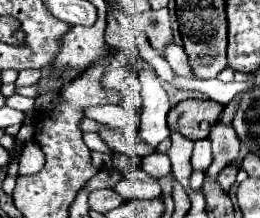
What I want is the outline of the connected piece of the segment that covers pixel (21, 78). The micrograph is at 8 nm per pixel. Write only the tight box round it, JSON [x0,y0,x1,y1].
[16,70,42,86]

